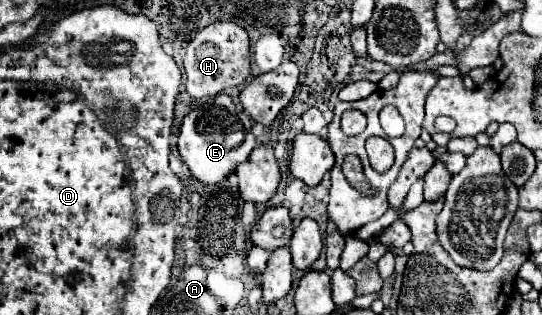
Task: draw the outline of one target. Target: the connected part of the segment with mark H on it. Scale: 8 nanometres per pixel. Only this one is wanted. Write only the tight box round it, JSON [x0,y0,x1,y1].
[184,22,250,98]

